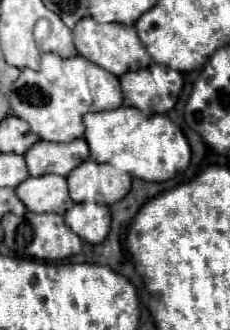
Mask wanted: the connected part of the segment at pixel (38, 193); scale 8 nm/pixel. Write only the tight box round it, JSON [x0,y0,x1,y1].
[16,174,74,214]

